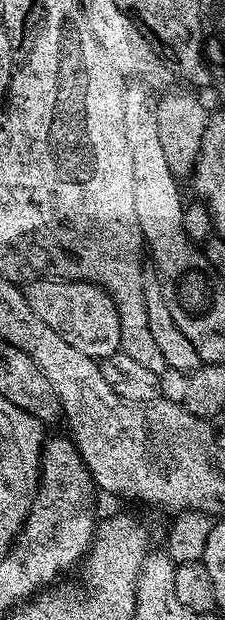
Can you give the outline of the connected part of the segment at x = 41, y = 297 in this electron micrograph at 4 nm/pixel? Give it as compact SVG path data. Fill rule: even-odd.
M36 280L26 287L27 303L61 340L73 344L77 352L102 360L120 353L121 324L111 295L93 282L74 280Z

